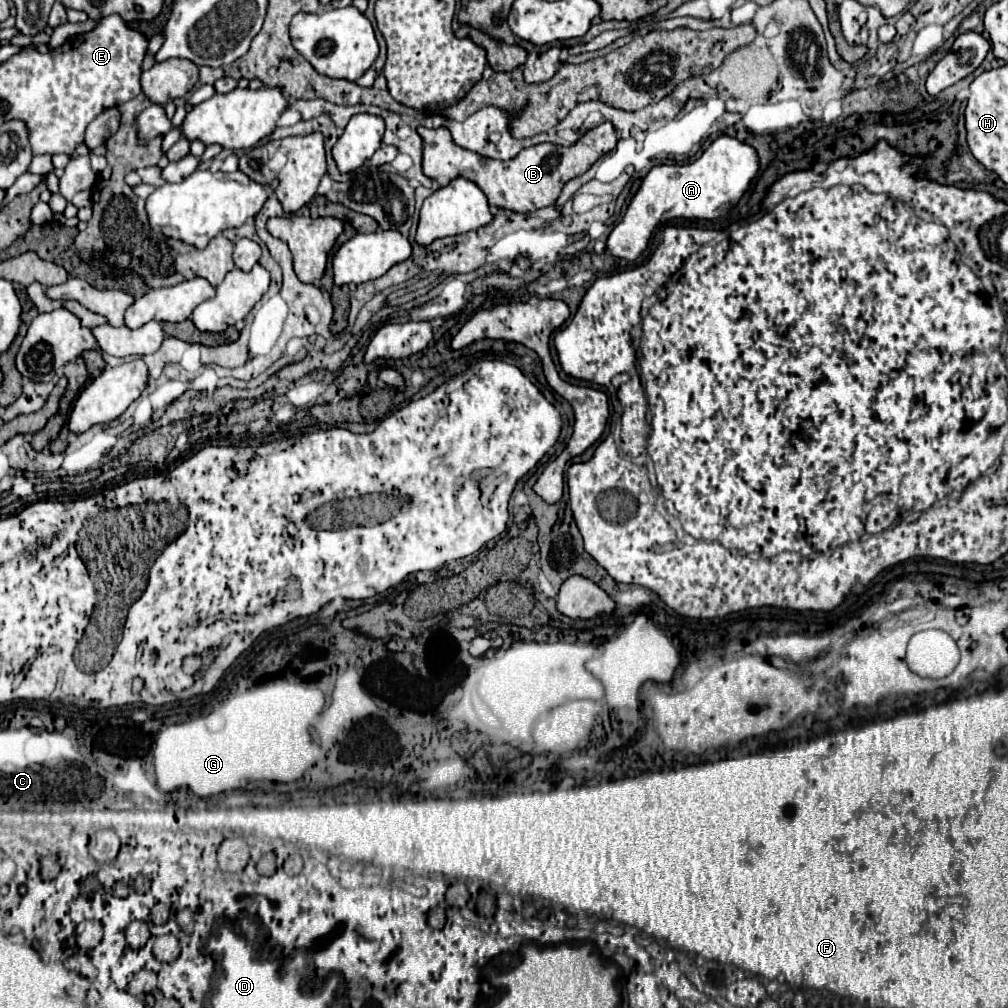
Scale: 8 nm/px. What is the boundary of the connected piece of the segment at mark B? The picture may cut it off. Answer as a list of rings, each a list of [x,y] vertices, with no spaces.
[[[603,122],[589,130],[579,142],[573,146],[557,146],[557,144],[535,144],[529,148],[523,148],[515,158],[511,160],[491,160],[485,156],[479,156],[471,150],[465,150],[457,146],[449,134],[447,128],[417,128],[421,140],[423,140],[423,172],[425,176],[437,180],[441,186],[447,186],[453,178],[467,178],[475,182],[485,196],[489,198],[491,206],[529,214],[539,208],[555,204],[559,198],[563,186],[575,178],[587,172],[603,154],[611,152],[617,146],[615,128],[611,122]]]

